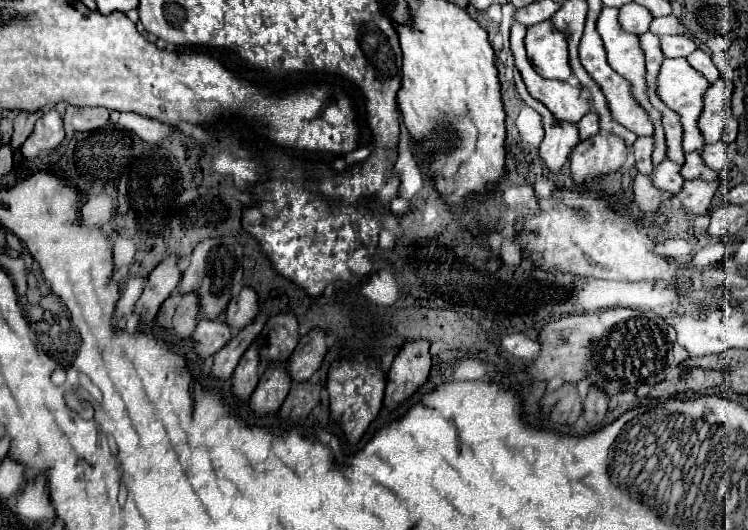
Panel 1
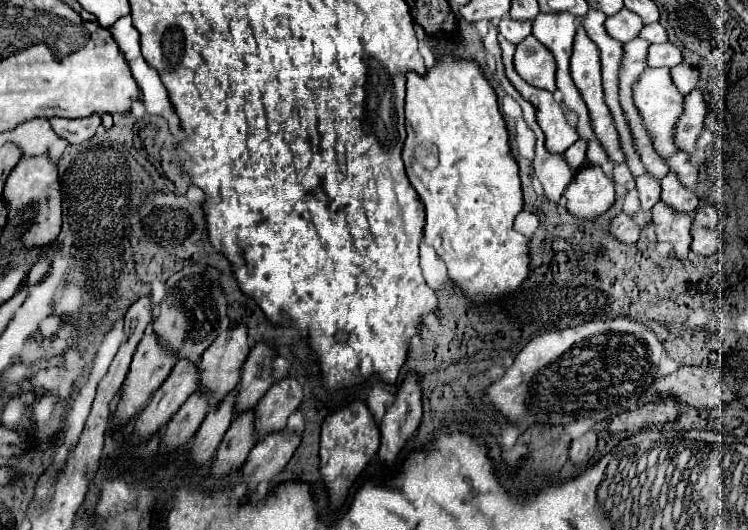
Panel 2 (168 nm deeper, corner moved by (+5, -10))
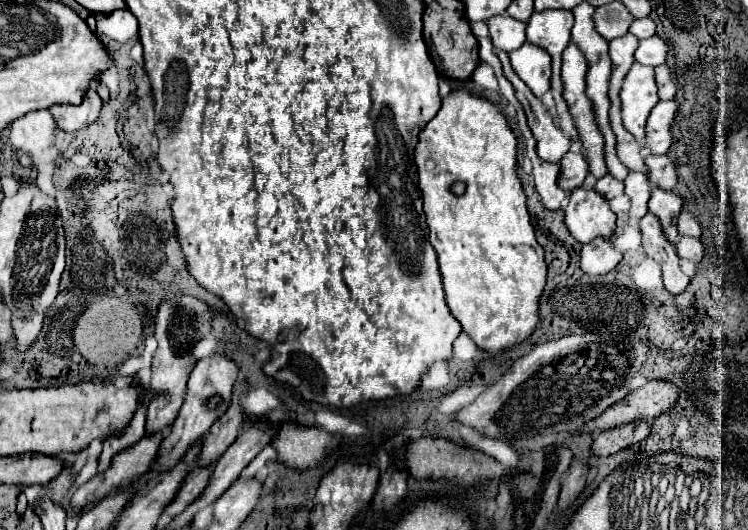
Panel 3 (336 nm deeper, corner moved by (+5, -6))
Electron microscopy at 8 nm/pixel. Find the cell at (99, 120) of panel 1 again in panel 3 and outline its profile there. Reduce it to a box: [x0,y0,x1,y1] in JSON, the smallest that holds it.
[51,84,101,132]

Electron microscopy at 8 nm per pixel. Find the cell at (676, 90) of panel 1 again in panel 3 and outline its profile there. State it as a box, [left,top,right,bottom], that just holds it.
[619,62,659,144]

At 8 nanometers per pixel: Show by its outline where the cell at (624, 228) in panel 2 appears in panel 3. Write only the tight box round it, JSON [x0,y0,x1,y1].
[579,238,621,276]

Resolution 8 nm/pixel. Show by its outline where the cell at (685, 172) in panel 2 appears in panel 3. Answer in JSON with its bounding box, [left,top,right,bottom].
[645,156,677,190]

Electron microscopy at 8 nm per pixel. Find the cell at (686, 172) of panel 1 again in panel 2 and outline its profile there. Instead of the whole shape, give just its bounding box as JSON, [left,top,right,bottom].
[661,172,699,212]

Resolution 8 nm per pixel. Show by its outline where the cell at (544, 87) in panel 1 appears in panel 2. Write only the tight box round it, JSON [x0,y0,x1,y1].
[501,40,579,152]

